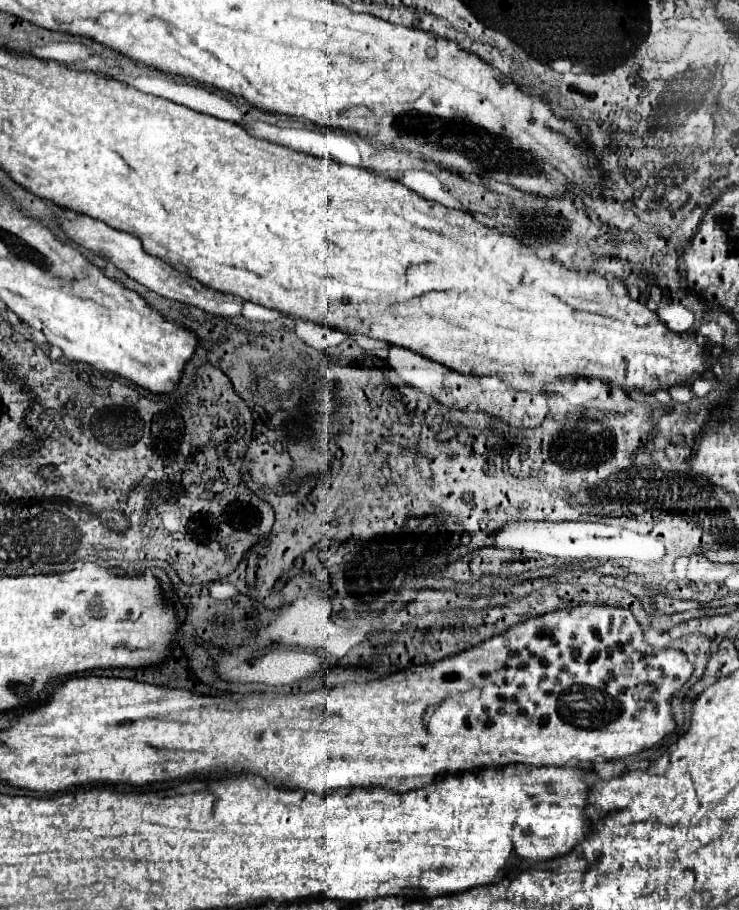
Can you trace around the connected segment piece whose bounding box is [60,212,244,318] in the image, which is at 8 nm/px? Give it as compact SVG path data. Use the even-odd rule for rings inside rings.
M68 212L60 214L60 224L62 224L62 228L64 228L64 232L68 234L70 240L74 240L76 244L92 250L94 254L100 254L102 258L110 260L116 268L124 270L130 278L138 280L140 284L144 284L146 288L154 290L160 296L180 300L184 304L196 306L196 308L200 308L204 312L224 316L224 318L234 318L234 316L242 314L242 306L244 306L242 302L238 302L238 300L216 300L216 298L206 296L206 290L202 288L202 284L198 280L190 278L188 274L178 272L176 268L172 268L164 260L160 260L160 258L156 258L152 254L146 254L142 250L140 240L136 236L132 236L132 234L124 234L120 230L114 230L114 228L106 226L104 222L100 222L100 220L94 220L94 218L82 216L82 214L68 214Z

